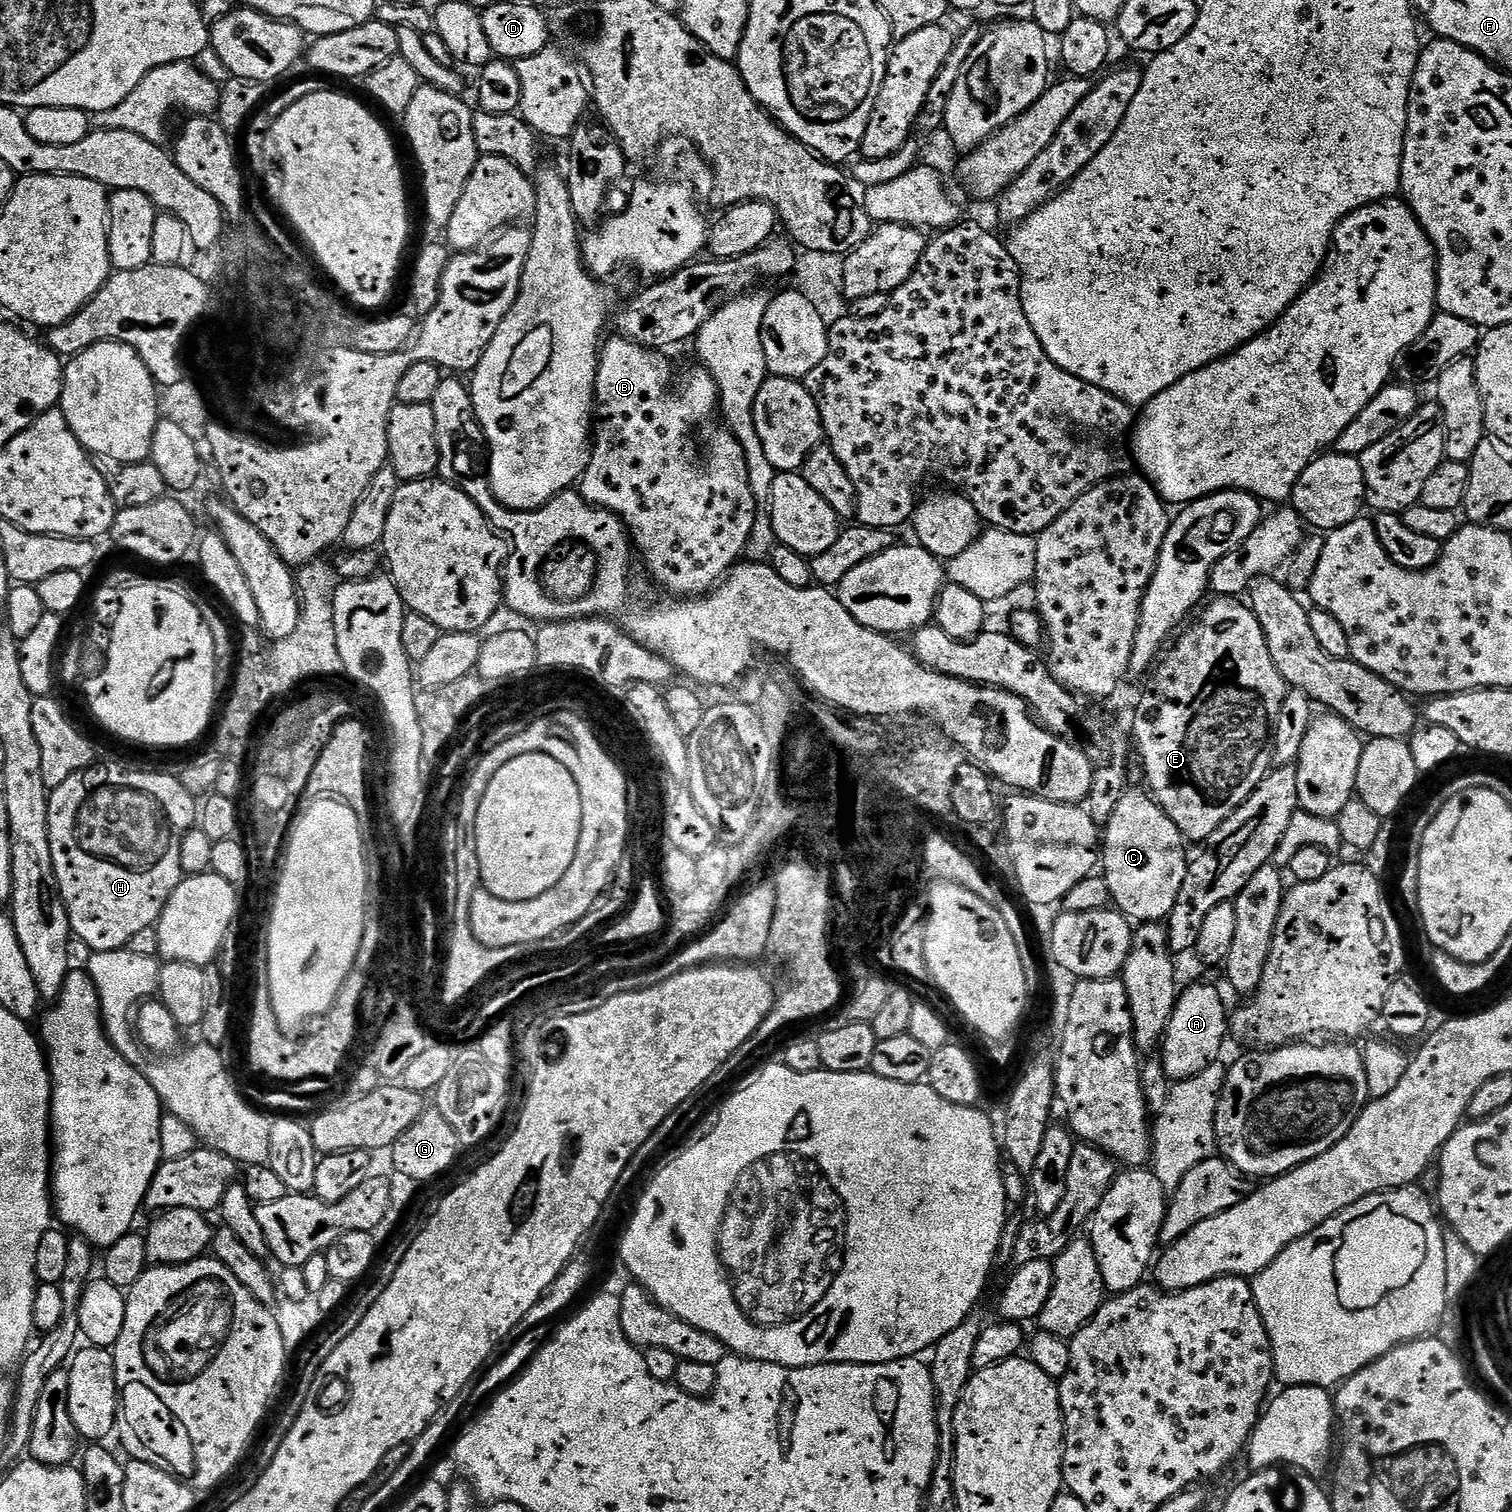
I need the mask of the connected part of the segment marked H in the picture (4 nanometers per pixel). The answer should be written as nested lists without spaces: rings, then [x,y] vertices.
[[[93,763],[91,768],[85,768],[78,774],[70,774],[62,786],[51,789],[48,797],[48,825],[50,826],[50,854],[54,858],[54,874],[58,878],[60,893],[64,899],[64,905],[70,918],[72,935],[80,940],[92,952],[105,952],[106,950],[118,950],[127,948],[130,938],[139,934],[142,930],[153,927],[159,920],[170,894],[180,884],[182,873],[180,871],[180,850],[182,838],[189,832],[198,820],[198,800],[191,796],[182,786],[179,775],[167,776],[164,772],[139,772],[136,768],[123,768],[120,764]]]

